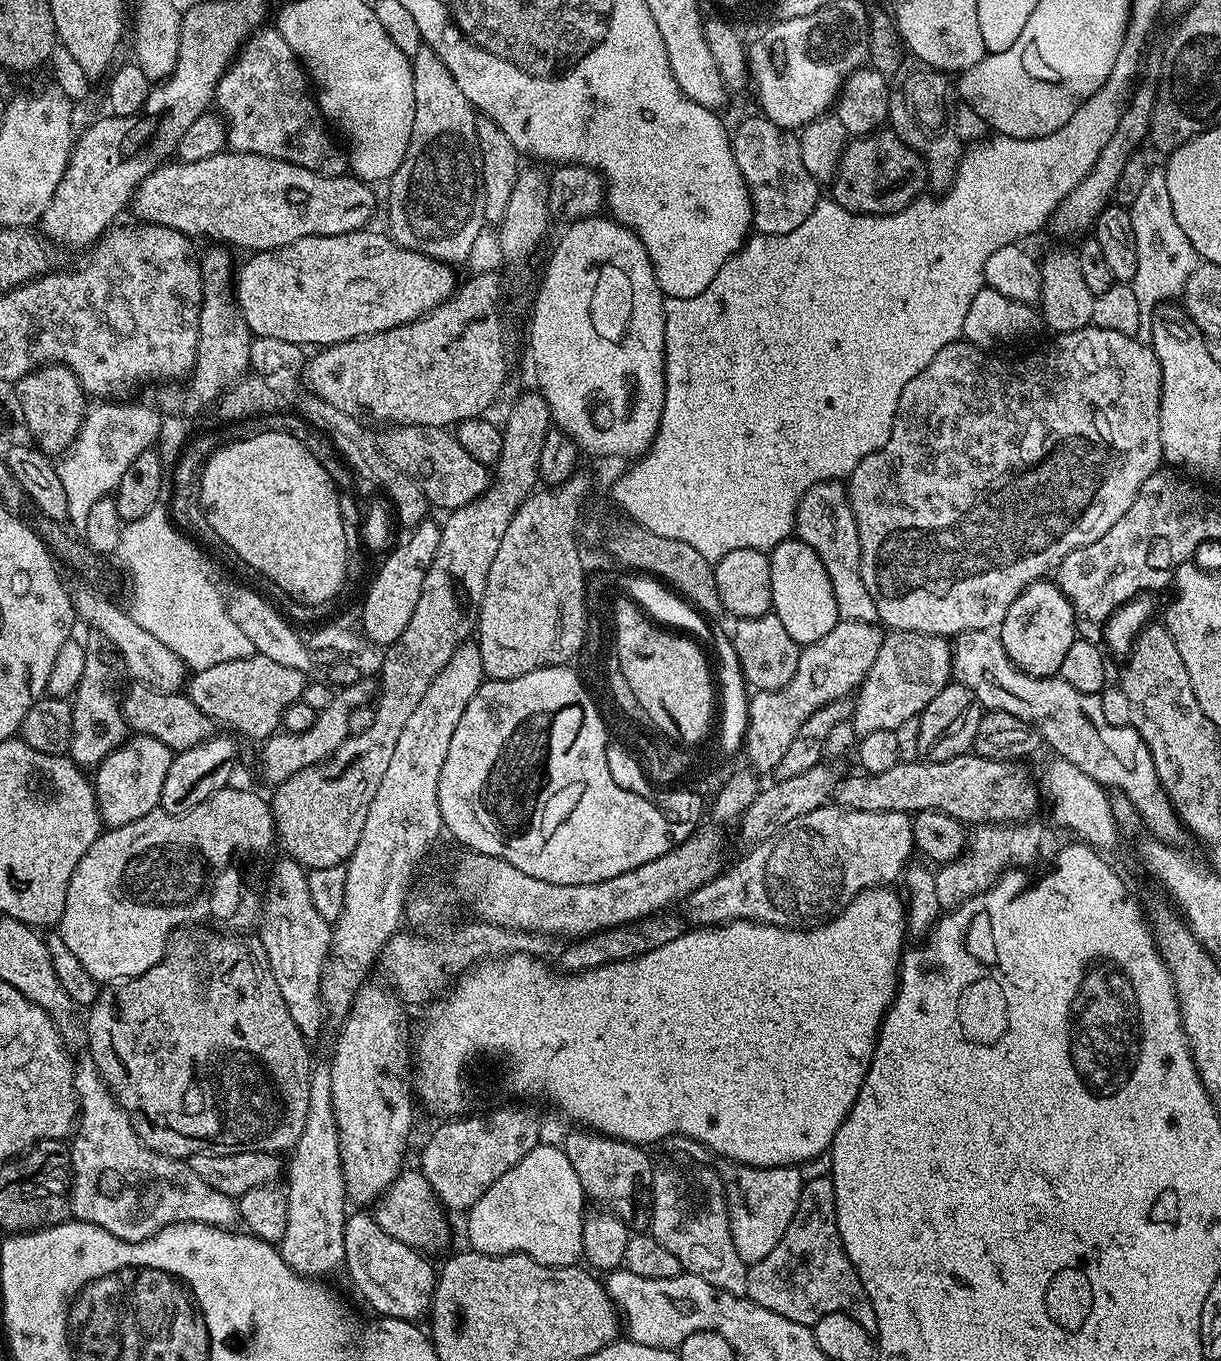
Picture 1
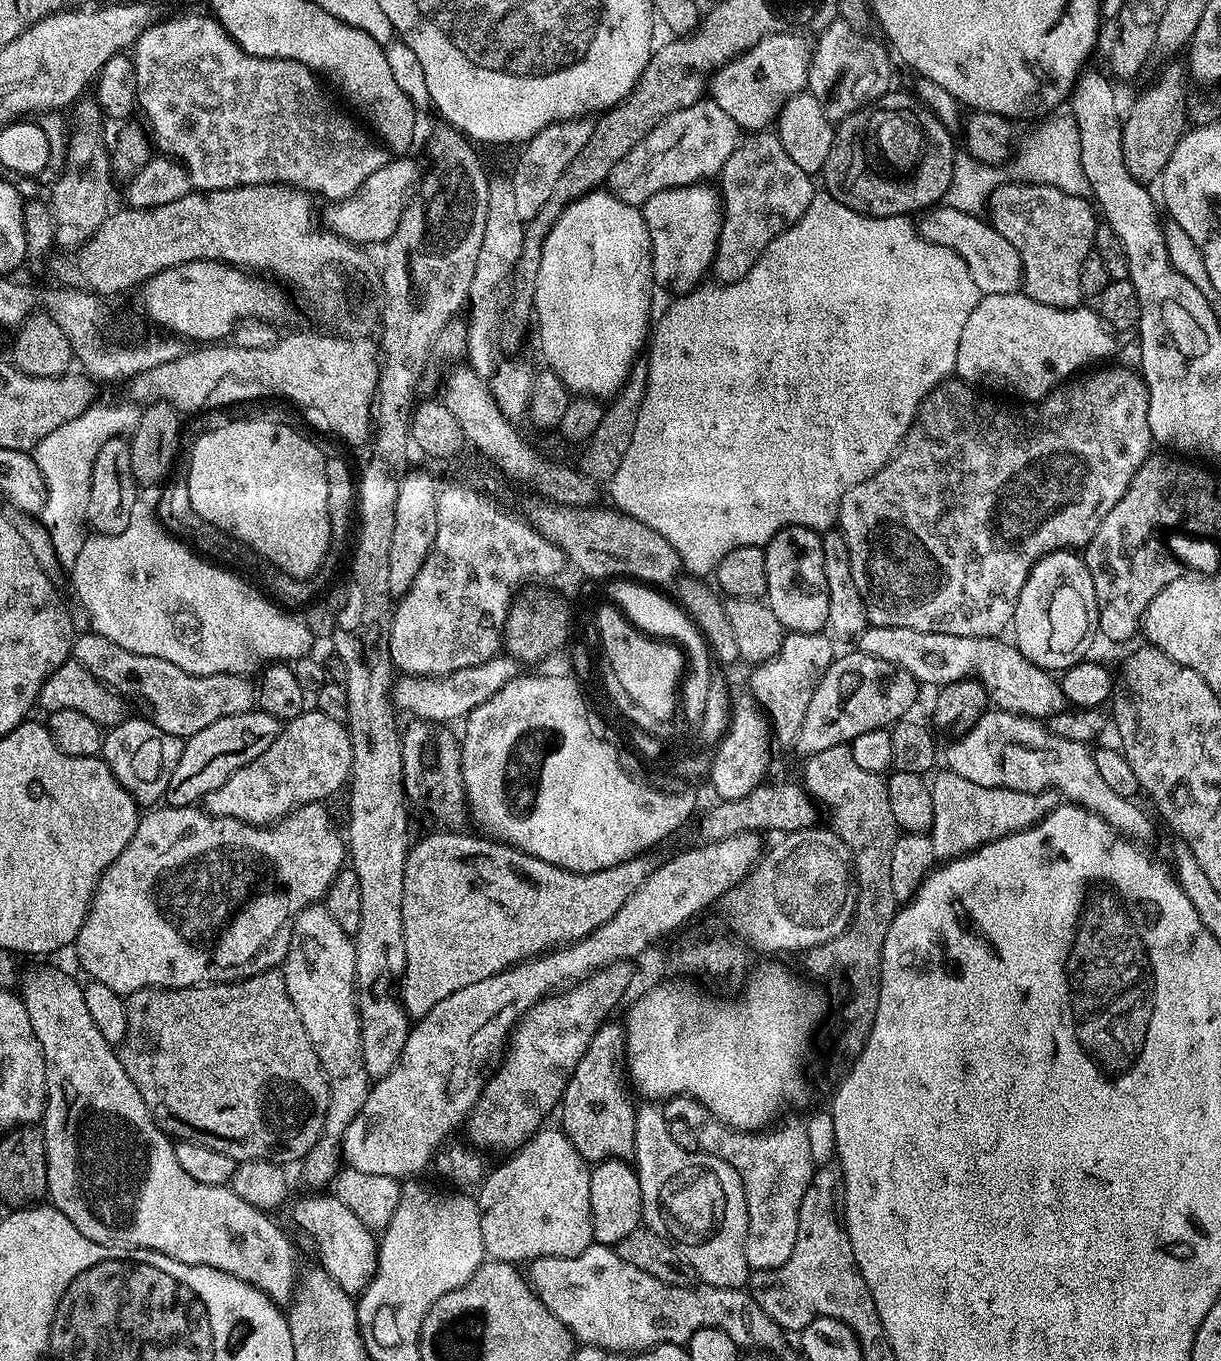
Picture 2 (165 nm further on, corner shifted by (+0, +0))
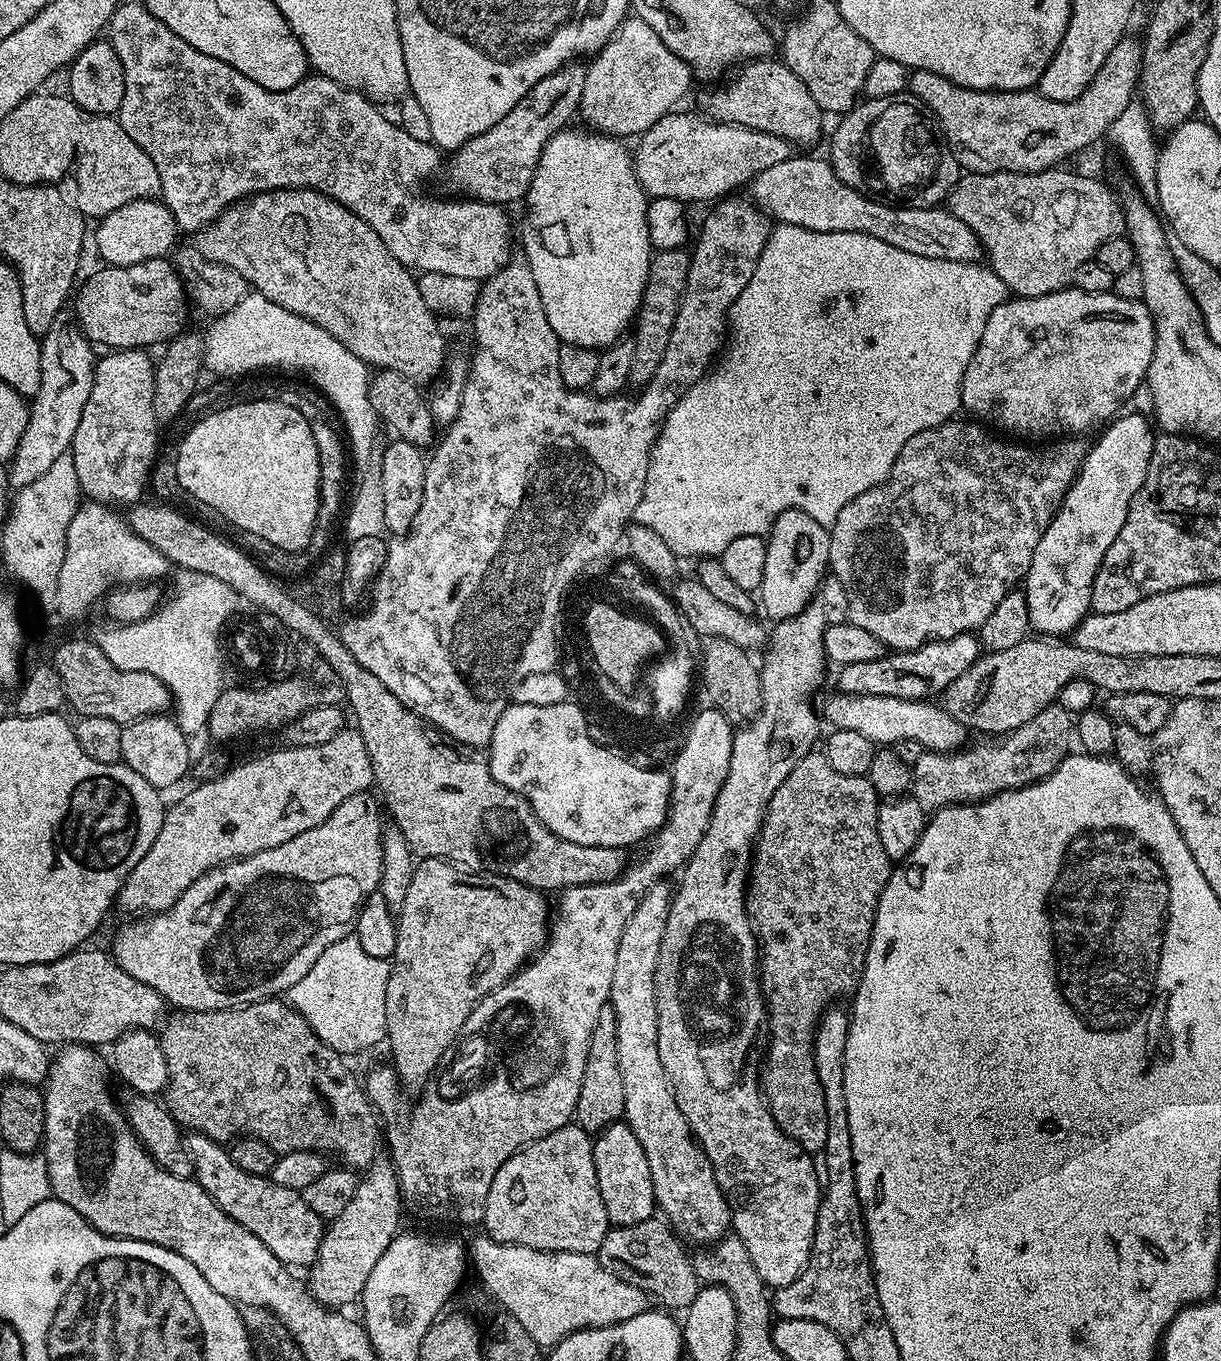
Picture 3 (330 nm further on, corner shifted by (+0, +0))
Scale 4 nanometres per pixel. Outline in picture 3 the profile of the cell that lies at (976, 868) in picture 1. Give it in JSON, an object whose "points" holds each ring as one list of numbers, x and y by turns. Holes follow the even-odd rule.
{"points":[[1058,702,1046,706,1026,726,1001,735,997,744,976,744,955,752,925,751,916,764,911,765,910,795,931,814,949,804,971,804,996,796,999,792,1037,784,1054,774,1056,767,1074,748,1074,716]]}

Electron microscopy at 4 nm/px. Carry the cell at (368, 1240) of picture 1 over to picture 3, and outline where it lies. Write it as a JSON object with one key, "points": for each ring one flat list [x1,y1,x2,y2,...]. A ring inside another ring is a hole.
{"points":[[192,1132,189,1137,186,1147,192,1157,194,1179,206,1194,210,1194,210,1198,214,1198,218,1207,234,1218,234,1222,246,1226,246,1230,250,1230,250,1234,254,1234,254,1238,258,1238,258,1242,262,1242,262,1246,286,1266,311,1266,323,1242,326,1224,314,1214,314,1210,310,1210,303,1195,286,1186,278,1186,270,1178,255,1176,234,1166,228,1148,221,1141,202,1132]]}

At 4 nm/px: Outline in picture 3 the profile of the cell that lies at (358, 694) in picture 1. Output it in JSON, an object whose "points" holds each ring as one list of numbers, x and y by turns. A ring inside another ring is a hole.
{"points":[[345,730,334,734,334,738,330,738,328,742,322,742,318,746,298,746,297,748,280,746,277,752,268,752,265,756,256,756,253,760,246,761,245,764,236,764,229,772,221,771,215,778,208,778,203,782,205,784,190,789,173,808,171,805,165,811,162,830,158,830,158,838,154,838,154,846,150,846,150,850,146,850,146,854,142,854,142,862,138,862,138,866,134,866,134,870,130,870,126,882,120,887,118,908,121,908,122,911,136,912,132,914,155,914,166,911,170,906,174,906,174,902,178,902,180,895,199,876,209,872,212,868,216,868,220,864,227,864,229,860,241,860,243,856,258,854,262,850,270,850,274,846,282,846,282,842,290,842,290,838,298,838,298,834,306,834,306,830,314,830,314,826,326,822,326,818,330,818,330,814,334,814,334,810,338,810,338,806,342,806,342,802,346,802,346,798,359,792,367,793,368,787,371,789,374,784,370,754,366,754,366,742,362,742,362,734,355,730]]}

